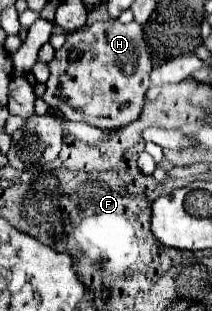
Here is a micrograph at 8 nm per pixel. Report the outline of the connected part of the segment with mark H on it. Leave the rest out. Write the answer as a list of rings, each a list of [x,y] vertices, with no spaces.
[[[117,20],[95,22],[89,28],[67,34],[63,48],[55,50],[55,56],[49,62],[51,76],[47,80],[47,92],[43,94],[43,100],[69,120],[83,120],[97,128],[117,130],[139,118],[145,104],[145,92],[151,86],[149,70],[151,70],[149,52],[145,46],[143,28],[137,22],[129,24],[119,24]]]

